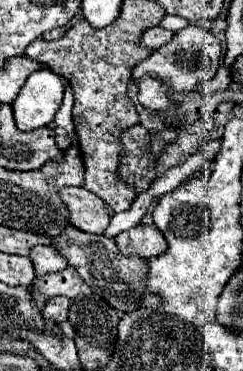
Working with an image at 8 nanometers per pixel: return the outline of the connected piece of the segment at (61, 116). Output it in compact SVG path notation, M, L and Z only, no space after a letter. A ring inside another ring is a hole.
M67 86L62 105L57 111L54 121L58 127L67 131L68 136L71 138L72 143L77 143L77 135L74 124L72 122L72 108L74 103L74 93L71 86Z

